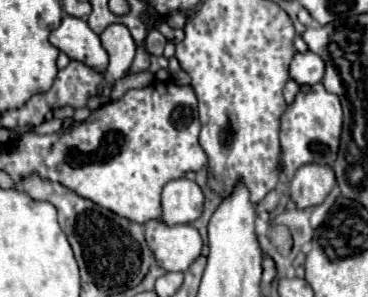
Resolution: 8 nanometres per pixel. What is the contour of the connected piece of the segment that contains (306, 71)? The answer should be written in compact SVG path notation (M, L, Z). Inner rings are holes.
M305 51L305 53L295 53L291 61L291 79L295 79L299 85L315 85L323 79L325 73L325 63L317 53Z

